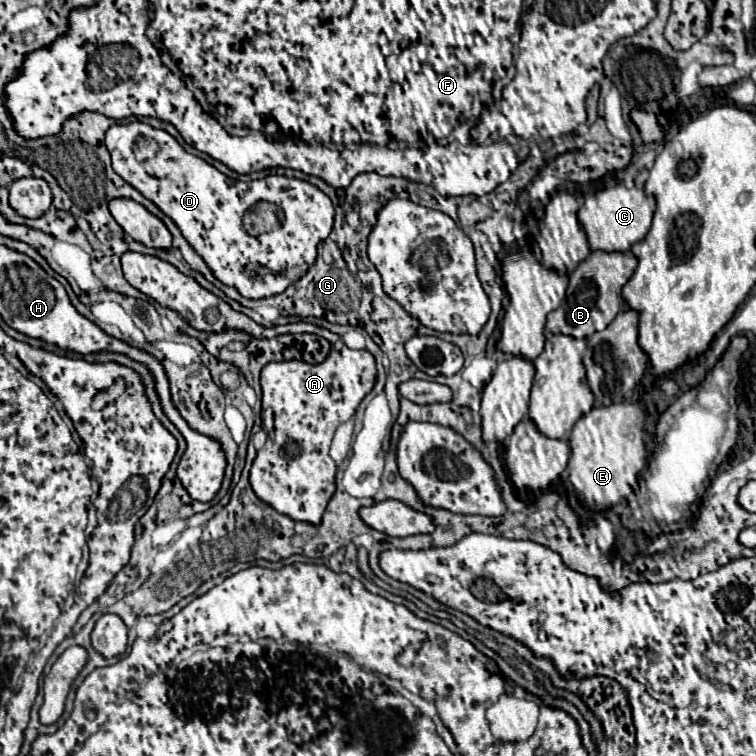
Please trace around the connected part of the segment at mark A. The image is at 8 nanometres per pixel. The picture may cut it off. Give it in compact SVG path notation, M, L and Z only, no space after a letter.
M328 330L326 340L332 348L320 364L290 360L272 362L262 368L262 407L274 410L276 436L258 450L250 470L252 490L262 502L292 520L310 524L320 524L336 490L336 464L328 454L334 432L340 424L354 416L360 400L376 382L376 364L368 350L350 350L338 334Z

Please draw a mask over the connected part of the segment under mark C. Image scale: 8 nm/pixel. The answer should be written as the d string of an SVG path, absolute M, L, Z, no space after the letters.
M616 184L612 188L588 196L584 206L578 210L578 220L588 236L588 244L592 250L626 252L630 250L632 244L644 240L652 224L652 214L654 214L654 198L646 196L638 188L628 190L622 184Z

